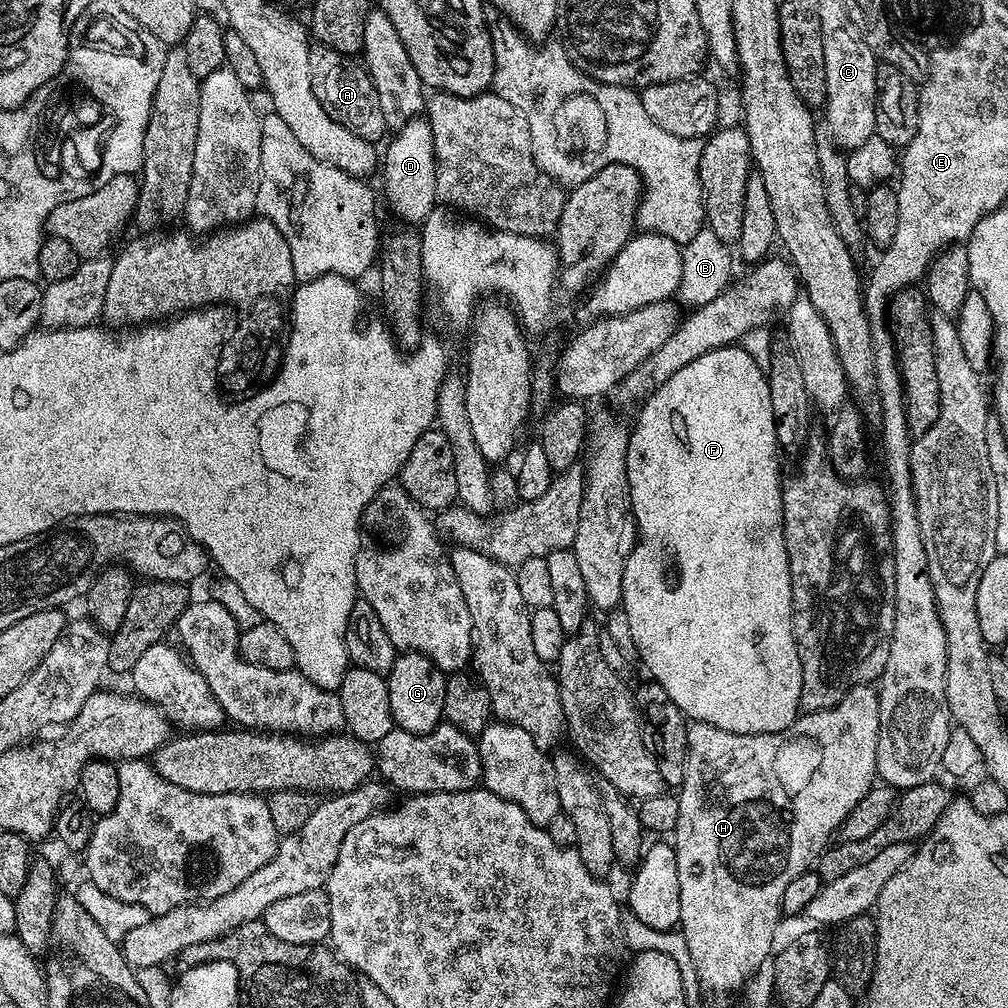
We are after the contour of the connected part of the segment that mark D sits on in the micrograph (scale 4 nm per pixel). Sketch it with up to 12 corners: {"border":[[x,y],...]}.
{"border":[[427,119],[403,124],[382,152],[397,221],[419,226],[437,207]]}

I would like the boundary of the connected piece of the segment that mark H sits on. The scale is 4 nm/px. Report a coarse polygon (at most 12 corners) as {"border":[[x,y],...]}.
{"border":[[880,693],[784,732],[689,723],[679,931],[705,993],[877,783]]}

